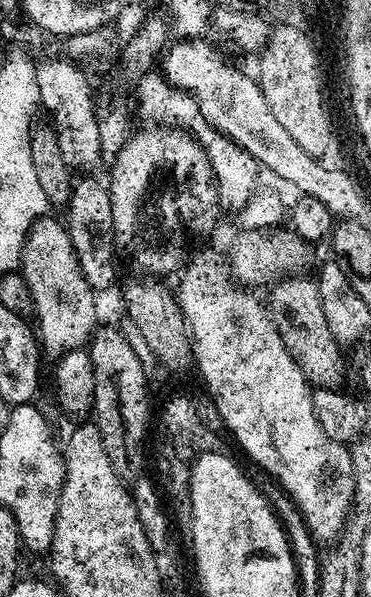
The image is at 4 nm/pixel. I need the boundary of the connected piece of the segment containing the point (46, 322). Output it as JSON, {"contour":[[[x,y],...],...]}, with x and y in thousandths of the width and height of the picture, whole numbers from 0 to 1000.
{"contour":[[[143,362],[113,363],[78,385],[62,425],[62,462],[78,494],[89,499],[86,519],[100,524],[116,591],[135,601],[167,598],[181,588],[216,583],[208,558],[248,563],[267,544],[264,492],[224,461],[178,372]]]}

